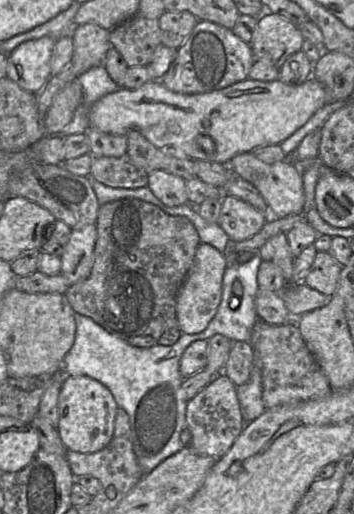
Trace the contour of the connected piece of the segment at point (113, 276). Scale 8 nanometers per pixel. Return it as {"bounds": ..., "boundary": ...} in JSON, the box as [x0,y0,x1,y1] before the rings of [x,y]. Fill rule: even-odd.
{"bounds":[65,198,201,345],"boundary":[[[125,198],[101,205],[96,226],[97,239],[91,273],[86,279],[71,285],[65,293],[73,310],[122,339],[151,336],[158,345],[175,344],[182,335],[177,319],[178,290],[193,265],[201,243],[192,222],[184,216],[169,215],[154,204]]]}

